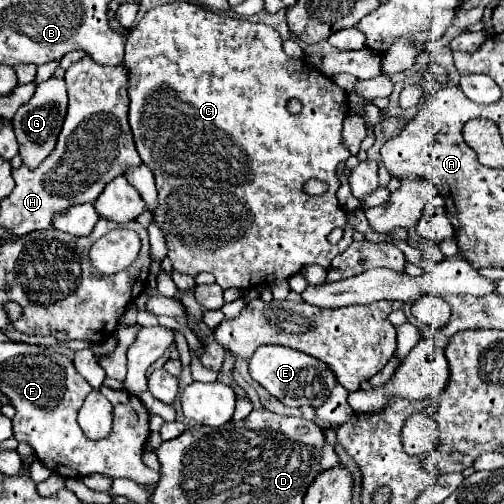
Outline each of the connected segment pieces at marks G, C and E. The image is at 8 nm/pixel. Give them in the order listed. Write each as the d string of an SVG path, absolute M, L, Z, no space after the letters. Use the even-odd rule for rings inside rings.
M52 76L46 82L38 84L30 102L20 106L16 116L12 118L14 132L16 132L16 138L18 138L18 144L20 144L20 156L30 170L36 168L56 146L56 138L60 134L60 128L62 128L62 122L64 122L64 116L66 116L66 108L68 108L66 84L64 84L62 78Z
M174 2L152 8L144 14L138 26L128 34L126 56L122 66L128 72L128 98L130 98L130 128L134 134L136 150L142 162L154 172L158 188L158 208L154 214L156 226L164 232L168 244L168 258L174 268L202 268L216 276L216 282L222 288L240 288L250 290L256 286L266 286L280 278L290 278L310 264L328 268L332 258L344 252L352 240L352 226L348 224L346 212L338 204L336 190L340 186L336 178L336 168L340 162L350 158L350 150L342 144L342 122L348 116L348 98L346 92L334 84L332 78L324 76L316 66L306 60L294 60L282 50L280 34L266 24L252 24L248 20L232 18L224 12L214 12L190 2ZM296 98L302 104L300 114L288 112L288 102ZM310 178L318 178L328 184L328 192L322 196L304 194L304 184ZM334 228L342 228L344 236L336 244L328 242L328 234Z
M260 346L250 362L250 376L260 382L260 386L264 386L272 396L276 396L280 402L284 402L286 406L312 406L318 408L326 402L330 390L334 388L336 380L332 376L332 370L326 368L324 362L298 352L294 348L288 346Z

